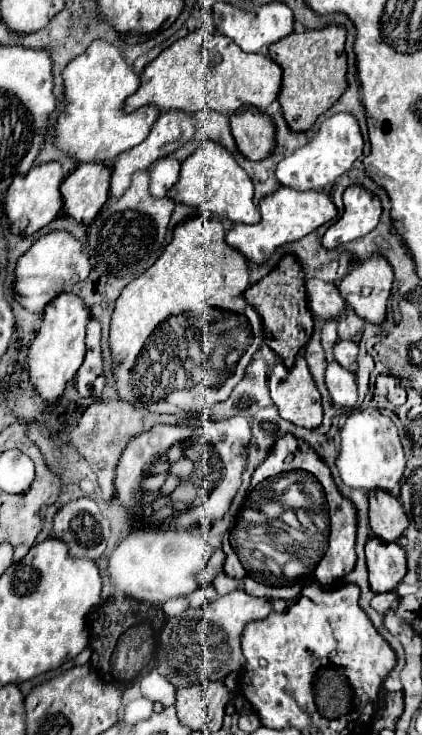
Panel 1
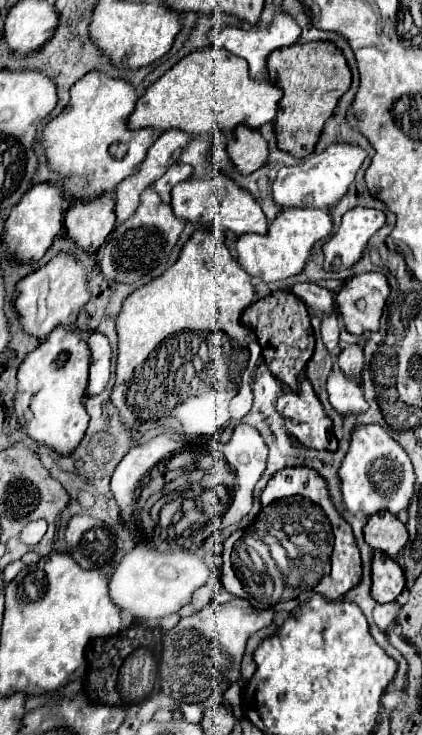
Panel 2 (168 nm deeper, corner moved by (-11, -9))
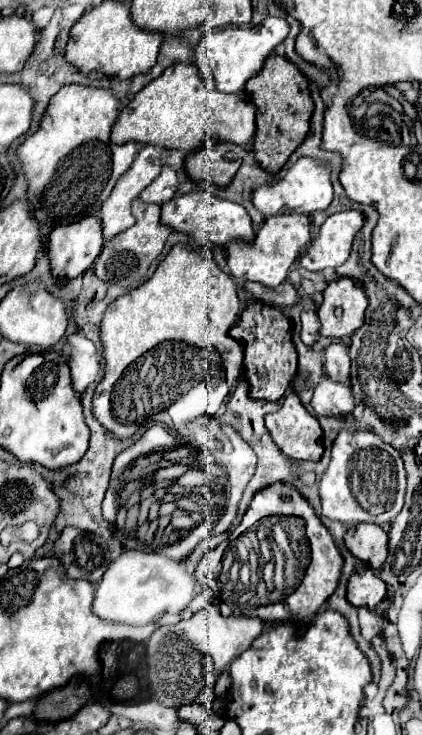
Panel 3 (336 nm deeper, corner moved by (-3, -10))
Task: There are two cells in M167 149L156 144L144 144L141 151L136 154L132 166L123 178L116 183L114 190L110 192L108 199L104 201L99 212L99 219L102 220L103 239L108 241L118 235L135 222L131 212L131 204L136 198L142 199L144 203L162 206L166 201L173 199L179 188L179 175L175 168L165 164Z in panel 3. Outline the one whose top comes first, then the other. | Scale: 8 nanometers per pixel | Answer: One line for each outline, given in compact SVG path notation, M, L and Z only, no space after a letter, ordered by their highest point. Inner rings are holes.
M144 144L141 151L136 154L130 169L126 171L123 178L119 179L114 190L110 192L108 199L101 206L99 219L102 220L103 239L105 241L125 231L135 222L131 212L131 204L136 198L139 198L142 190L146 189L146 186L160 175L162 168L164 168L165 159L167 159L167 149L156 144Z
M164 164L160 175L142 190L139 199L142 199L144 203L162 206L166 201L175 197L178 188L179 175L176 174L175 168Z

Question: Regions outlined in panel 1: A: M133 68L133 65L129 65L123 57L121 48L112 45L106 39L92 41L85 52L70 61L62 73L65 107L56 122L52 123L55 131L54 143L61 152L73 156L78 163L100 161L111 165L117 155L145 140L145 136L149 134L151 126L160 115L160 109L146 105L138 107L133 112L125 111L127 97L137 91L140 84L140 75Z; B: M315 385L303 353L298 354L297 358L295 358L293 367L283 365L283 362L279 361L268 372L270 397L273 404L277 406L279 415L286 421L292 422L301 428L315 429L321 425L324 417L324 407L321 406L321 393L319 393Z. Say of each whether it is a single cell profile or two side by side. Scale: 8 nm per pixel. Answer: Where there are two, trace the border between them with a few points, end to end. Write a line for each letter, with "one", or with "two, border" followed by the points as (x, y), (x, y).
A: one
B: one

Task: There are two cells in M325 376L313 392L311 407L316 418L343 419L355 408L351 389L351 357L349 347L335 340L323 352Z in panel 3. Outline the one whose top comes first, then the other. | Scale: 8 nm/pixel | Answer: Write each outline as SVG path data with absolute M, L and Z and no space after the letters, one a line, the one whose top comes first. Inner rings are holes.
M335 340L324 349L323 357L323 366L328 378L335 383L350 385L351 357L349 357L349 347Z
M327 375L313 392L311 407L316 418L340 417L343 419L355 408L355 399L350 385L332 382Z

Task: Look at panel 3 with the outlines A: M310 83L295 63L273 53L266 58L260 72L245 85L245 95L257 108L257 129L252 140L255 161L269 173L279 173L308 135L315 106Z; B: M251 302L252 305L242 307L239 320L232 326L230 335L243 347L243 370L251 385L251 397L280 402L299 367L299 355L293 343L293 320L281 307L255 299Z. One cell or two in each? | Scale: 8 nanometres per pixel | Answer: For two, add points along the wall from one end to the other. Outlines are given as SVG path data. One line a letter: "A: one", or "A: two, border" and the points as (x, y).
A: one
B: one

